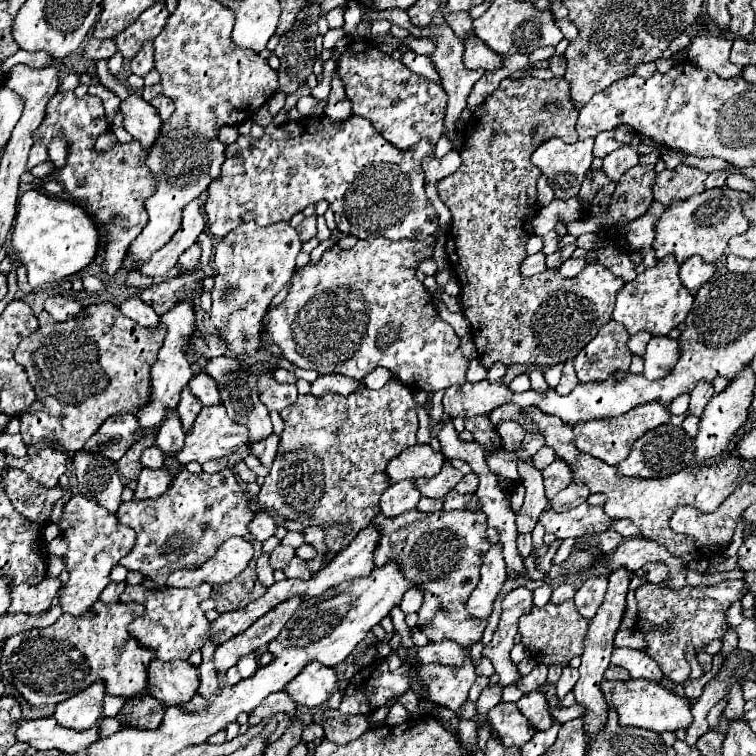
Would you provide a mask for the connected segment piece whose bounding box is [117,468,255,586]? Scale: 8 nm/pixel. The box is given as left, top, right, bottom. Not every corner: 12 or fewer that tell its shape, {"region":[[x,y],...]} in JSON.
{"region":[[183,470],[121,504],[137,532],[121,566],[157,586],[231,536],[253,540],[233,470]]}

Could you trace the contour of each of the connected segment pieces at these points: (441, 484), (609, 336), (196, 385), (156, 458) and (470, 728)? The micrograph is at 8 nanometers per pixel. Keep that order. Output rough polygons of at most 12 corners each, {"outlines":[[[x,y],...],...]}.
{"outlines":[[[447,460],[437,476],[417,480],[427,498],[445,498],[463,474]],[[609,320],[575,358],[579,382],[623,380],[627,328]],[[199,372],[189,380],[191,394],[213,406],[221,400],[211,376]],[[147,448],[141,456],[145,468],[161,468],[161,450]],[[461,720],[463,742],[473,752],[477,748],[477,730],[473,722]]]}

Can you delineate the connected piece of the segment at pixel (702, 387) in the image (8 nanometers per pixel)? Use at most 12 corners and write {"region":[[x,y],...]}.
{"region":[[697,382],[691,392],[691,414],[701,416],[715,390],[709,382]]}

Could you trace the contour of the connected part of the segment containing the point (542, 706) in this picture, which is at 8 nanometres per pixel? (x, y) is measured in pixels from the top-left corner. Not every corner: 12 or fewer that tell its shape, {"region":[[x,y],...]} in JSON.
{"region":[[529,692],[517,706],[535,732],[547,730],[547,700],[541,692]]}

